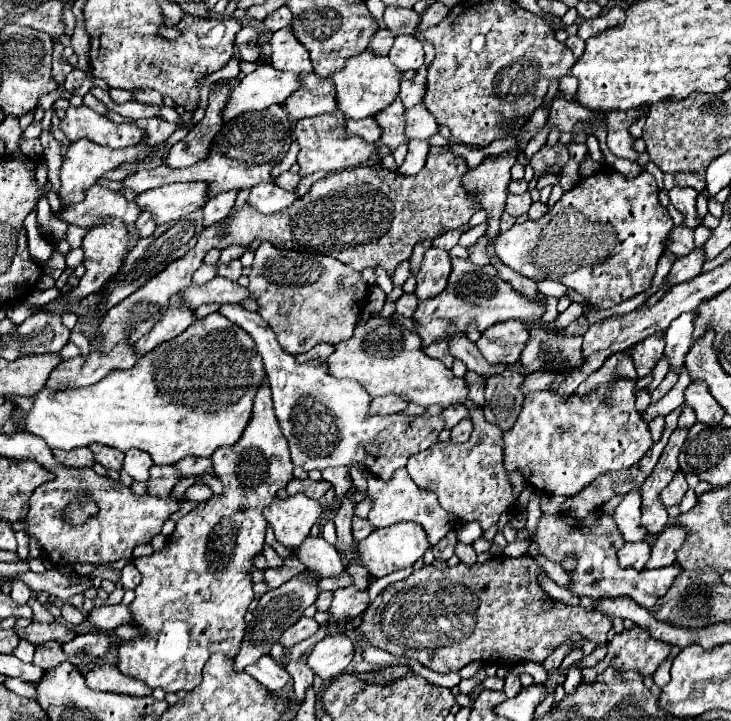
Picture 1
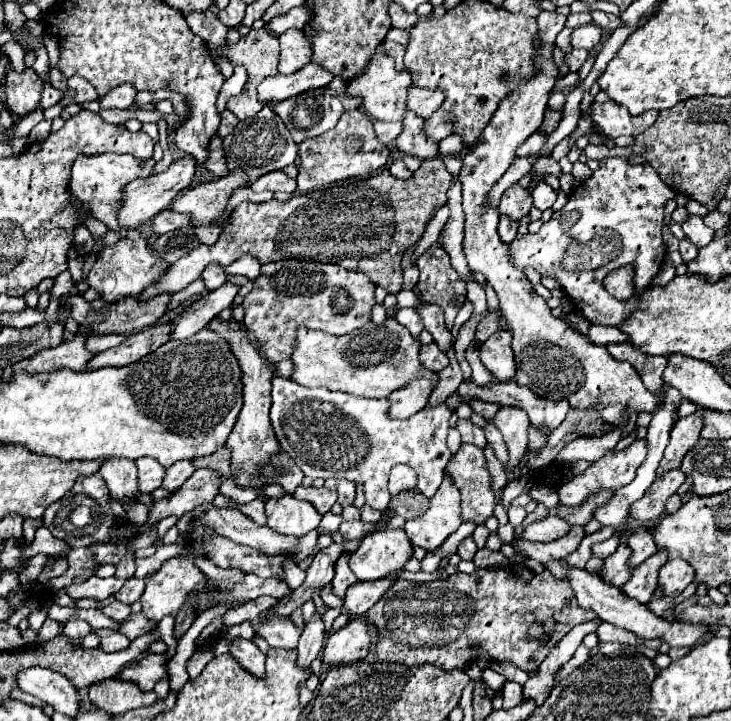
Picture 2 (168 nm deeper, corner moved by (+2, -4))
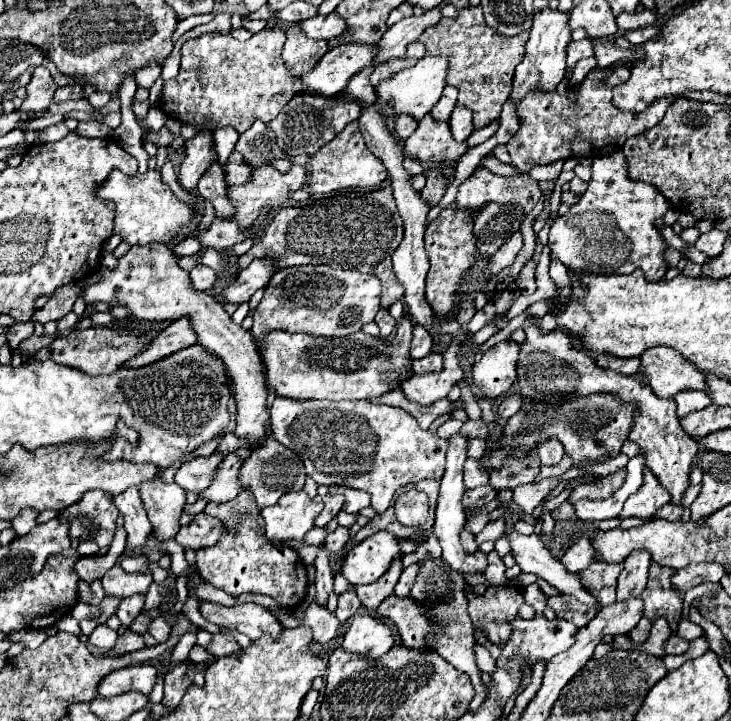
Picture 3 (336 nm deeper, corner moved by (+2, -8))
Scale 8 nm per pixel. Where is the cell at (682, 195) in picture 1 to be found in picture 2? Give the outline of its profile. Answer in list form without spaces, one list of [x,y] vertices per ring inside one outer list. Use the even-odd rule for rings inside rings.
[[[691,216],[691,218],[683,224],[683,230],[685,230],[687,238],[689,238],[697,248],[707,246],[707,244],[713,240],[713,236],[715,236],[715,230],[709,228],[709,226],[705,226],[703,220],[701,220],[701,216]]]

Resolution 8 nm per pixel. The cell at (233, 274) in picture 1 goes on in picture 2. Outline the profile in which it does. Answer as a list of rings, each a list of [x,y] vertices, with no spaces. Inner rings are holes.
[[[209,264],[205,268],[205,272],[201,274],[201,278],[203,278],[207,290],[215,290],[227,282],[227,274],[223,272],[223,268],[219,264]]]

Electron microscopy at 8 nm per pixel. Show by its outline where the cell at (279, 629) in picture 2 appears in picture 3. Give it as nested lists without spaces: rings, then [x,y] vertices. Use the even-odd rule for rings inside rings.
[[[201,602],[201,614],[205,620],[215,622],[227,630],[239,630],[247,634],[251,640],[259,640],[263,634],[269,634],[277,640],[283,632],[283,626],[271,614],[271,610],[259,604],[241,604],[227,608],[213,602]]]

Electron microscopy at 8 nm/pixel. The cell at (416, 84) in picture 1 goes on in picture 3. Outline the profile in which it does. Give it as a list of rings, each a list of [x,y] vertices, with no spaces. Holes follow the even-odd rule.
[[[445,86],[443,94],[441,94],[441,98],[439,98],[439,102],[431,108],[429,116],[431,116],[433,120],[437,120],[437,122],[449,120],[451,112],[453,112],[453,108],[455,108],[455,102],[457,102],[457,88]]]

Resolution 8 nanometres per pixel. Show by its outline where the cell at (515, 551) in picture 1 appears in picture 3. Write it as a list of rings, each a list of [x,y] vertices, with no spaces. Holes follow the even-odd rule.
[[[460,380],[457,384],[460,387],[461,390],[460,397],[465,402],[465,411],[469,419],[472,420],[480,419],[481,409],[471,388],[463,380]]]

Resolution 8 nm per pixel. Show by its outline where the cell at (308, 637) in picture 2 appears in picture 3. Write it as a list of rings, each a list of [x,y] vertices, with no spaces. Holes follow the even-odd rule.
[[[325,548],[317,554],[315,558],[315,568],[317,568],[317,578],[315,578],[315,588],[317,588],[317,604],[325,606],[329,594],[333,592],[333,572],[331,572],[331,562],[329,562],[329,552]]]

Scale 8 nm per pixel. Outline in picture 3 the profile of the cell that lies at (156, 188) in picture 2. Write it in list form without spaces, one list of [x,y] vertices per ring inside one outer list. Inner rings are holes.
[[[201,132],[195,138],[185,142],[185,158],[179,168],[179,186],[187,192],[191,192],[197,186],[197,180],[203,176],[205,168],[209,166],[209,160],[215,156],[213,150],[213,134]]]

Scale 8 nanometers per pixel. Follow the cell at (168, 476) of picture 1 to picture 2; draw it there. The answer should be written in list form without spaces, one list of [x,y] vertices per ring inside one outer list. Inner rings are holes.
[[[181,460],[177,464],[173,464],[171,468],[167,468],[167,476],[163,480],[163,488],[167,488],[169,492],[175,492],[177,488],[181,488],[181,484],[185,484],[185,480],[195,472],[195,466],[191,464],[191,460]]]

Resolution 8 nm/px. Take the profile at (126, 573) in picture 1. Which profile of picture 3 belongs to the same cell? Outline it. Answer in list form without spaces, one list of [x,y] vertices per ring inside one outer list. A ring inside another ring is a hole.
[[[141,594],[127,596],[125,600],[121,600],[115,616],[121,620],[121,624],[125,628],[129,628],[129,624],[135,620],[135,616],[143,610],[143,604],[145,604],[145,596],[141,596]]]

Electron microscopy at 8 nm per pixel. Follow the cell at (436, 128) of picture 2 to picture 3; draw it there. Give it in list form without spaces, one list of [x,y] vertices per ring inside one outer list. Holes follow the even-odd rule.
[[[455,108],[453,114],[451,114],[451,118],[449,118],[449,126],[451,126],[453,140],[463,142],[473,132],[471,112],[467,108]]]

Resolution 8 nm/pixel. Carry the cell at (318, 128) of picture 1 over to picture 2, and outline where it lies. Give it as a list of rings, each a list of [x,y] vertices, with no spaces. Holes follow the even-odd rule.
[[[349,110],[341,116],[339,124],[311,140],[299,144],[299,194],[325,188],[347,178],[365,178],[381,170],[389,160],[389,148],[381,144],[373,132],[373,122],[361,110]]]

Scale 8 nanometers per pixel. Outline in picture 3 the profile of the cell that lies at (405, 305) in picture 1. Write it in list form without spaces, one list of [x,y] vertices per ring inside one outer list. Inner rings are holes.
[[[415,324],[415,326],[413,326],[411,356],[413,356],[413,358],[421,358],[421,356],[427,356],[427,354],[431,352],[431,344],[433,344],[433,338],[431,338],[431,334],[429,334],[429,332],[427,332],[423,326]]]

